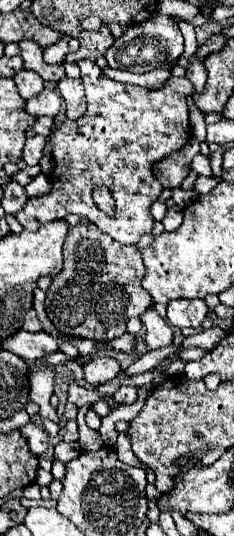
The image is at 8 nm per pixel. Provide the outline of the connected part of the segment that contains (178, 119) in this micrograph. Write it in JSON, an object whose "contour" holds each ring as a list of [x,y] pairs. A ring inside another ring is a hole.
{"contour":[[[81,60],[77,62],[81,68],[81,80],[85,84],[87,94],[87,112],[79,120],[65,120],[61,122],[51,134],[51,154],[55,160],[55,170],[51,174],[51,192],[45,196],[37,196],[27,200],[25,208],[17,212],[17,220],[25,230],[37,230],[39,224],[47,224],[53,220],[61,220],[67,214],[77,214],[81,218],[87,218],[93,222],[99,230],[107,232],[113,240],[119,240],[121,244],[137,244],[139,238],[153,228],[153,216],[151,216],[151,204],[161,196],[163,186],[153,176],[153,164],[157,160],[163,160],[163,156],[169,156],[173,152],[179,152],[189,138],[193,136],[191,124],[189,124],[189,106],[187,96],[195,92],[189,78],[169,78],[169,82],[161,90],[147,90],[135,84],[121,84],[105,78],[101,74],[101,68],[93,60]],[[95,186],[107,186],[113,192],[115,198],[115,216],[103,214],[93,198],[91,192]]]}

